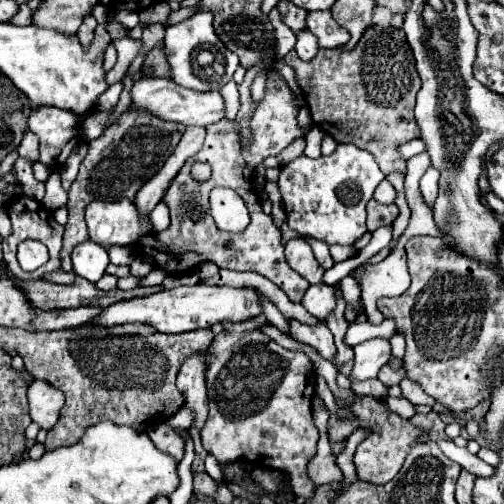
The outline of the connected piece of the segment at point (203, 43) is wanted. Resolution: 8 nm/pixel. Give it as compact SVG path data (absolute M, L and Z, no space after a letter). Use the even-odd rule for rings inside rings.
M203 10L195 12L191 18L183 20L181 24L167 26L165 30L165 50L167 60L171 64L171 78L173 82L187 86L191 90L219 90L233 78L233 72L239 66L239 58L229 52L213 28L213 14ZM219 54L219 58L215 58Z

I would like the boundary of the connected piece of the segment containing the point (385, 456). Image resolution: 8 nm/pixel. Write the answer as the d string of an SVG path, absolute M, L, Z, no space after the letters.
M365 396L361 400L357 400L355 404L345 404L345 402L339 402L343 406L349 406L353 410L353 414L357 416L357 420L337 420L337 418L331 418L329 420L329 440L343 440L347 438L355 428L363 426L363 428L369 428L371 430L371 436L365 438L359 446L357 446L357 452L355 452L355 468L357 468L357 476L365 482L371 482L371 484L385 484L389 480L395 478L395 474L401 470L403 466L403 460L409 452L409 446L413 442L427 442L429 436L415 428L409 420L397 416L395 412L389 412L381 400L375 400L371 396Z

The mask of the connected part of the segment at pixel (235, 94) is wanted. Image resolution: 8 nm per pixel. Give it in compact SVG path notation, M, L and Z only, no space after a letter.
M231 80L219 92L221 92L225 108L227 108L227 118L235 118L237 112L239 112L239 90L237 90L237 84Z

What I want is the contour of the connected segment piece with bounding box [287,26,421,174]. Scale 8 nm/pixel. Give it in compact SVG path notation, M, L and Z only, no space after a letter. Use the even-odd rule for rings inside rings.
M369 26L353 50L321 48L311 62L303 62L295 54L295 50L291 50L287 54L287 64L295 70L297 84L303 92L313 122L319 124L325 134L333 136L341 144L353 142L371 152L383 174L395 170L405 172L405 160L395 152L395 148L403 142L419 138L419 128L413 118L413 106L415 94L421 88L421 80L415 70L411 46L407 44L405 32L401 28ZM361 120L365 142L363 145L357 143L361 134Z

